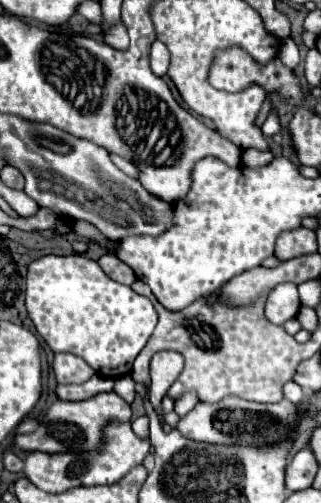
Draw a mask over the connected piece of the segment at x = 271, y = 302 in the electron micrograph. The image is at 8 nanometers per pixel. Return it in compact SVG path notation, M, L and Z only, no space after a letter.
M278 284L268 300L266 300L266 316L268 322L282 326L286 320L294 318L298 308L300 308L300 300L298 300L298 288L294 284Z

